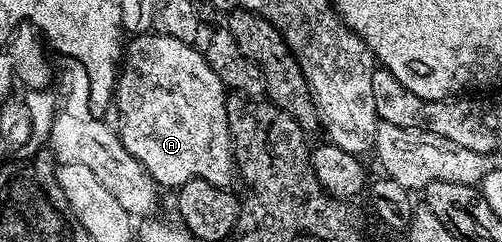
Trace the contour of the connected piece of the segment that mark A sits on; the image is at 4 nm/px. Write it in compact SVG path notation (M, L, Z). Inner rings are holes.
M151 31L129 38L120 65L118 83L114 87L113 108L118 109L116 132L122 138L127 154L146 168L154 184L177 187L199 177L221 189L236 181L234 142L230 140L226 99L228 90L212 71L201 48L180 43L168 35Z

